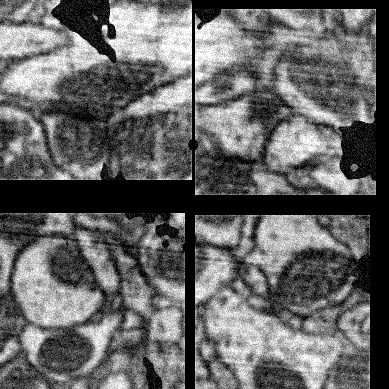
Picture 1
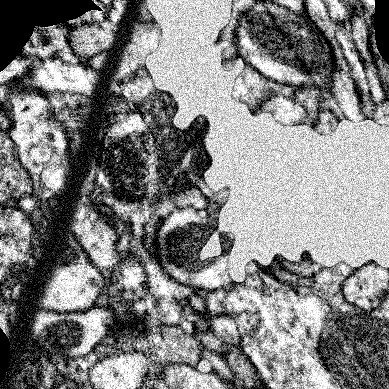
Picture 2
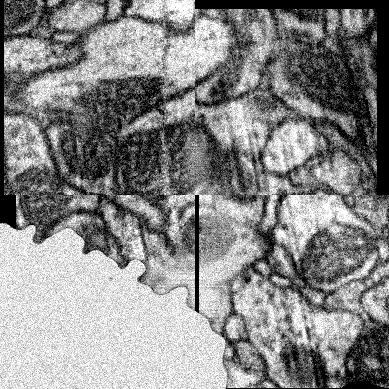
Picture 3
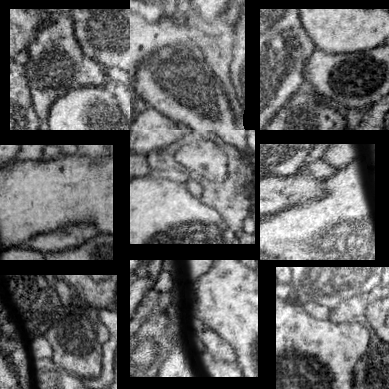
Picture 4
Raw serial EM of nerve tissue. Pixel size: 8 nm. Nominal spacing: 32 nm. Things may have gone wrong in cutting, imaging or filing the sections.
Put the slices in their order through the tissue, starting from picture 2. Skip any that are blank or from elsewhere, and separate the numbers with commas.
2, 3, 1, 4

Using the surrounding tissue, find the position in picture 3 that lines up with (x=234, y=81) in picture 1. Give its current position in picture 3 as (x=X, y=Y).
(x=236, y=81)

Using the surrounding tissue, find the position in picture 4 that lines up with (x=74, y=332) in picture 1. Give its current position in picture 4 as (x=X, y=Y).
(x=368, y=55)

